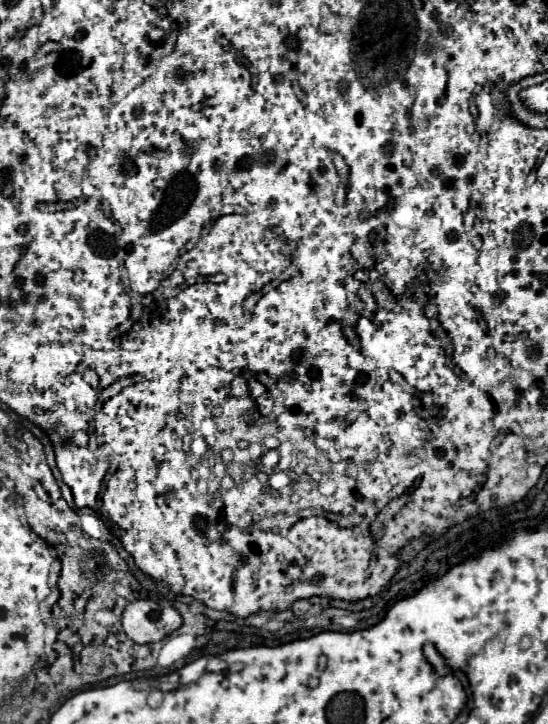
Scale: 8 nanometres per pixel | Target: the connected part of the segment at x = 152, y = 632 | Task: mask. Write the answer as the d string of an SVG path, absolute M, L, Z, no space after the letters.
M146 598L128 604L122 626L126 636L136 644L152 644L178 630L182 626L182 616L172 606L160 606Z

